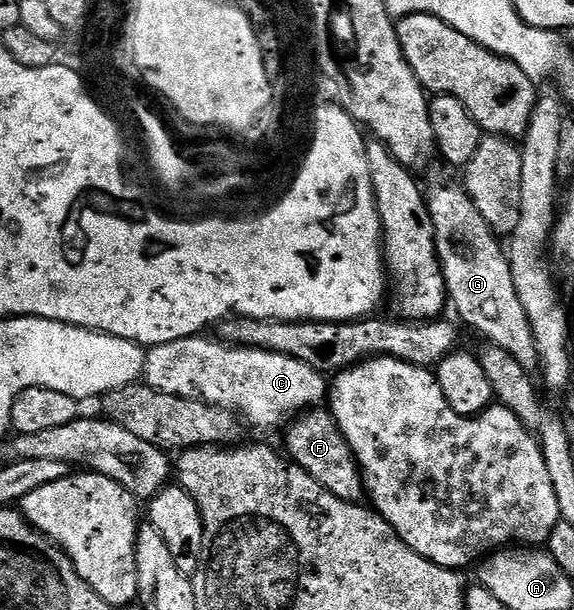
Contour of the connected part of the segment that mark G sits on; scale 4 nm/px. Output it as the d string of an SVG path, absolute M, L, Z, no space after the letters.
M460 183L431 185L427 188L427 203L435 230L437 258L445 275L445 290L451 308L461 315L460 323L470 324L479 335L486 336L492 347L507 350L524 368L536 369L539 361L535 334L527 310L519 302L519 290L515 290L515 278L511 278L502 241L483 222L483 214L475 210L475 202L471 202Z

